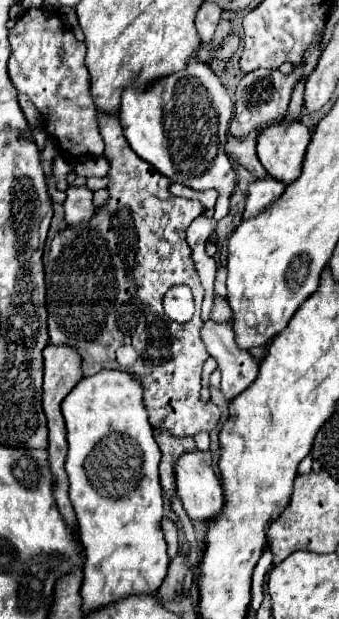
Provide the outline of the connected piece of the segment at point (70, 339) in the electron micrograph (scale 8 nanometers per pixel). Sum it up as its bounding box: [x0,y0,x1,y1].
[47,115,219,437]

